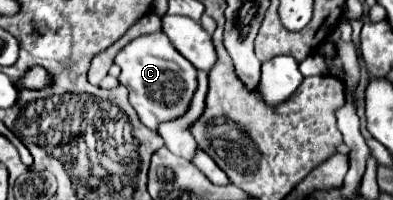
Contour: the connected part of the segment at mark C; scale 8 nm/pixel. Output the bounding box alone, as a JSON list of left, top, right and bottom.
[115,31,197,131]

